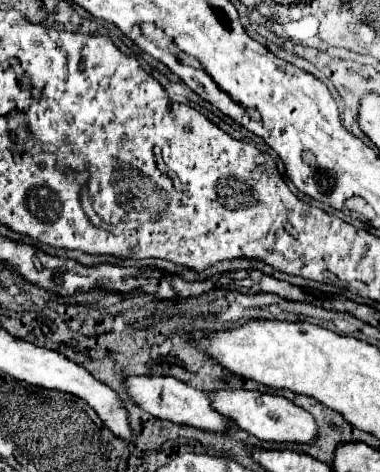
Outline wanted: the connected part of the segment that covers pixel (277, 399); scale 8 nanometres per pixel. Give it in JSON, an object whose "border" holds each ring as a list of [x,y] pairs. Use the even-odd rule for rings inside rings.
{"border":[[[214,390],[208,392],[208,400],[218,414],[230,418],[238,428],[246,430],[248,434],[256,436],[258,440],[274,440],[274,442],[312,442],[316,436],[316,422],[314,418],[296,406],[294,402],[286,400],[284,396],[274,394],[260,394],[250,390]]]}

